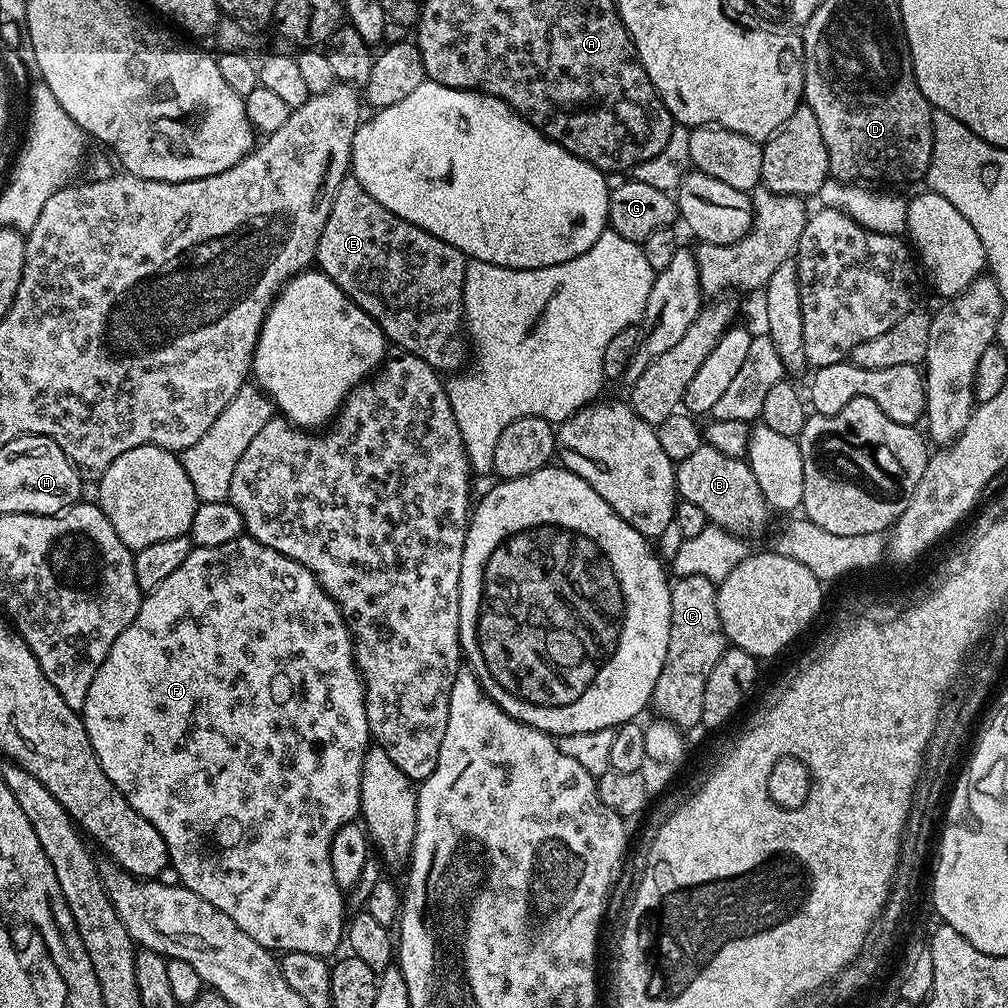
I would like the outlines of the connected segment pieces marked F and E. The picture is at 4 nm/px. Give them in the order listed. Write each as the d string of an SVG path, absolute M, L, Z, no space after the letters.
M247 534L222 542L222 546L193 547L186 562L141 599L134 622L114 638L106 662L98 666L98 674L94 674L90 690L86 690L82 719L90 746L106 778L110 778L126 802L162 834L170 864L180 875L184 887L206 898L206 902L222 910L226 918L238 922L238 926L263 948L280 954L301 952L328 958L339 944L341 947L346 936L346 896L334 880L330 846L339 828L360 816L362 762L370 747L370 733L364 705L364 681L352 657L352 633L339 606L316 581L315 572L278 554L278 550L270 546L262 546L262 542Z
M351 174L345 176L344 180L338 186L336 197L330 206L330 214L326 218L326 226L322 226L322 234L318 238L315 263L318 265L319 271L325 272L357 306L362 310L366 310L366 314L370 314L370 318L374 318L374 322L378 322L378 326L384 331L385 337L387 337L395 347L397 344L397 346L400 347L397 349L399 349L401 353L422 358L422 362L426 362L435 372L441 374L456 374L465 367L466 361L470 356L469 345L462 335L462 321L464 318L464 275L466 274L465 256L454 246L442 242L442 238L434 238L434 234L430 234L426 230L422 230L418 226L406 222L406 218L398 218L398 214L386 210L386 206L382 206L382 202L375 200L373 196L358 183L356 177Z

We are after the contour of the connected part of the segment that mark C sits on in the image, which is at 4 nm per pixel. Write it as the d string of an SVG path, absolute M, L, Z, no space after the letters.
M681 576L671 585L670 646L650 704L653 709L656 707L655 715L659 719L668 720L681 730L688 730L691 724L700 724L706 678L710 678L714 662L718 662L726 647L722 622L718 618L716 589L714 581L701 576Z

